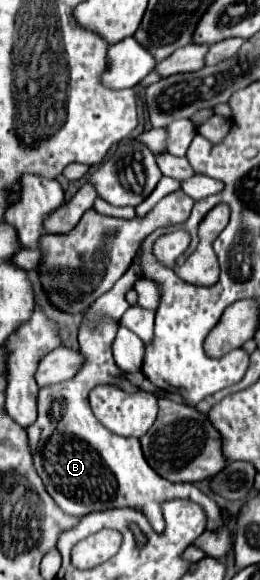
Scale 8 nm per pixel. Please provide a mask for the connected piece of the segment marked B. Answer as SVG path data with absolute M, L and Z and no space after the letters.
M84 315L78 332L79 351L85 362L72 379L42 387L38 391L38 419L26 429L28 445L34 459L34 467L46 485L50 497L68 515L86 515L92 511L104 511L112 507L142 507L152 529L156 533L164 531L164 517L160 503L168 499L190 499L204 507L208 515L208 529L218 529L222 525L220 509L214 499L204 495L192 483L170 483L162 479L144 459L140 441L134 437L120 437L110 429L104 429L96 421L88 393L100 383L114 383L126 391L136 389L128 381L120 381L120 369L112 359L112 342L117 333L117 323L102 317L96 327L90 325L88 315Z

